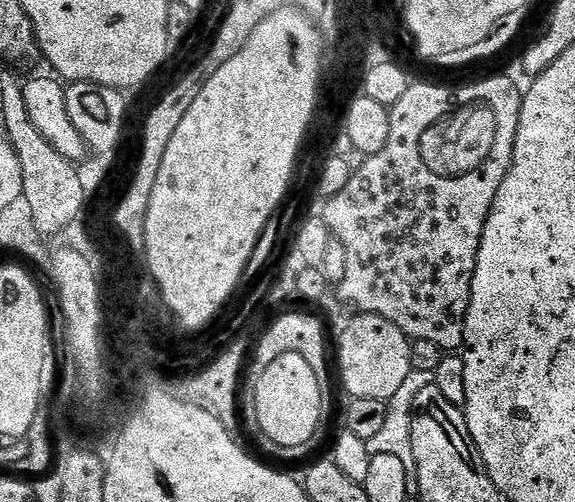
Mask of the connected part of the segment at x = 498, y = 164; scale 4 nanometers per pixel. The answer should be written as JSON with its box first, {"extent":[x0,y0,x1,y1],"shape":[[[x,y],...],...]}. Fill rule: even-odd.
{"extent":[322,78,522,352],"shape":[[[492,78],[489,82],[472,82],[469,86],[460,86],[451,90],[448,86],[431,86],[428,82],[409,85],[406,96],[398,100],[389,109],[390,140],[386,140],[386,148],[377,154],[369,154],[364,162],[355,167],[349,183],[342,192],[323,203],[322,217],[329,226],[333,239],[346,248],[346,276],[338,284],[340,298],[349,302],[362,314],[377,314],[390,320],[412,340],[430,340],[438,344],[446,352],[456,352],[464,345],[464,329],[466,328],[466,312],[470,308],[474,268],[478,260],[478,248],[482,244],[482,236],[486,228],[486,220],[490,216],[490,208],[494,204],[494,196],[498,196],[498,188],[502,188],[502,180],[506,180],[508,169],[512,166],[514,144],[518,136],[518,120],[520,119],[520,103],[522,90],[519,90],[508,78]],[[486,154],[492,154],[492,162],[486,165]]]}

